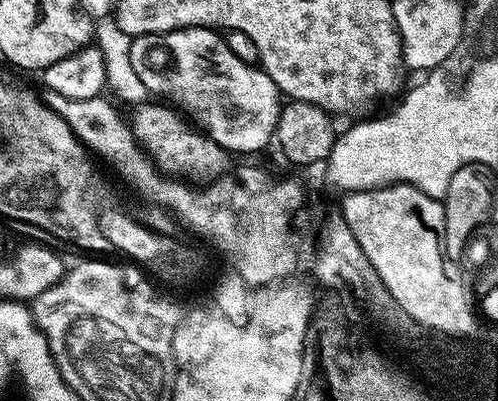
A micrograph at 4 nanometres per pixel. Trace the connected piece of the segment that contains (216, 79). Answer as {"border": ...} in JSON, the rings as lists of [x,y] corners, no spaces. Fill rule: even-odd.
{"border":[[[176,29],[170,33],[134,37],[131,63],[150,95],[176,107],[196,128],[219,143],[219,147],[228,149],[230,154],[257,153],[274,140],[283,94],[264,69],[243,63],[243,59],[231,51],[228,40],[220,32],[211,29]]]}

